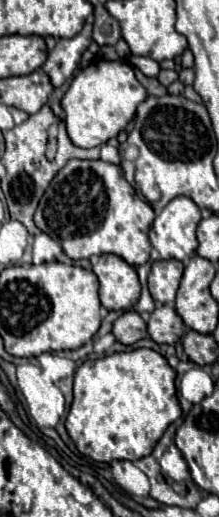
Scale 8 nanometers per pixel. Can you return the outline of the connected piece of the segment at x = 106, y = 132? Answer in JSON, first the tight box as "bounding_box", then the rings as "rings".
{"bounding_box":[62,61,148,147],"rings":[[[92,61],[82,69],[62,99],[66,111],[66,129],[78,147],[96,147],[106,143],[134,119],[136,107],[148,97],[144,85],[136,79],[134,67],[126,61]]]}

